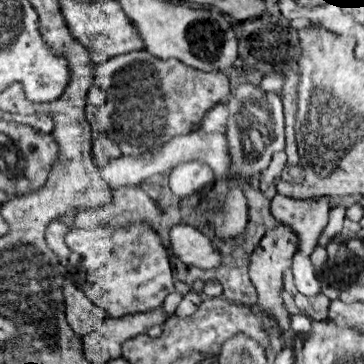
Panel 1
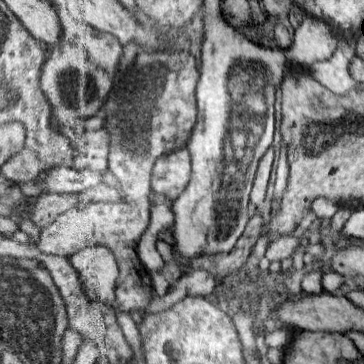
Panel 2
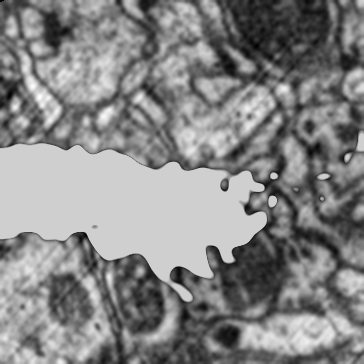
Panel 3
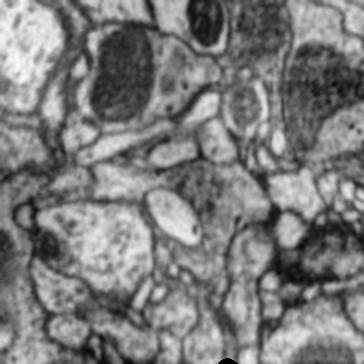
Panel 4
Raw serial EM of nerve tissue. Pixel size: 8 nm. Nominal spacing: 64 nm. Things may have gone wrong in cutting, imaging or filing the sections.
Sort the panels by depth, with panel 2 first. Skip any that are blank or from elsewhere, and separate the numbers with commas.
2, 3, 1, 4

